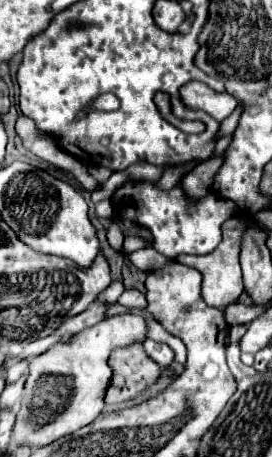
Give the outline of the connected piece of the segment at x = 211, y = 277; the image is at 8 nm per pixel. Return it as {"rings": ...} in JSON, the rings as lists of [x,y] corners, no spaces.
{"rings":[[[241,213],[231,217],[229,221],[223,223],[221,231],[223,231],[223,241],[217,245],[215,251],[211,251],[209,255],[179,255],[177,261],[197,269],[203,275],[203,285],[201,285],[201,297],[205,299],[207,305],[211,307],[219,307],[225,309],[227,305],[235,303],[237,297],[243,293],[243,279],[241,279],[240,266],[240,250],[241,235],[243,235],[243,223],[247,217],[243,217]]]}

